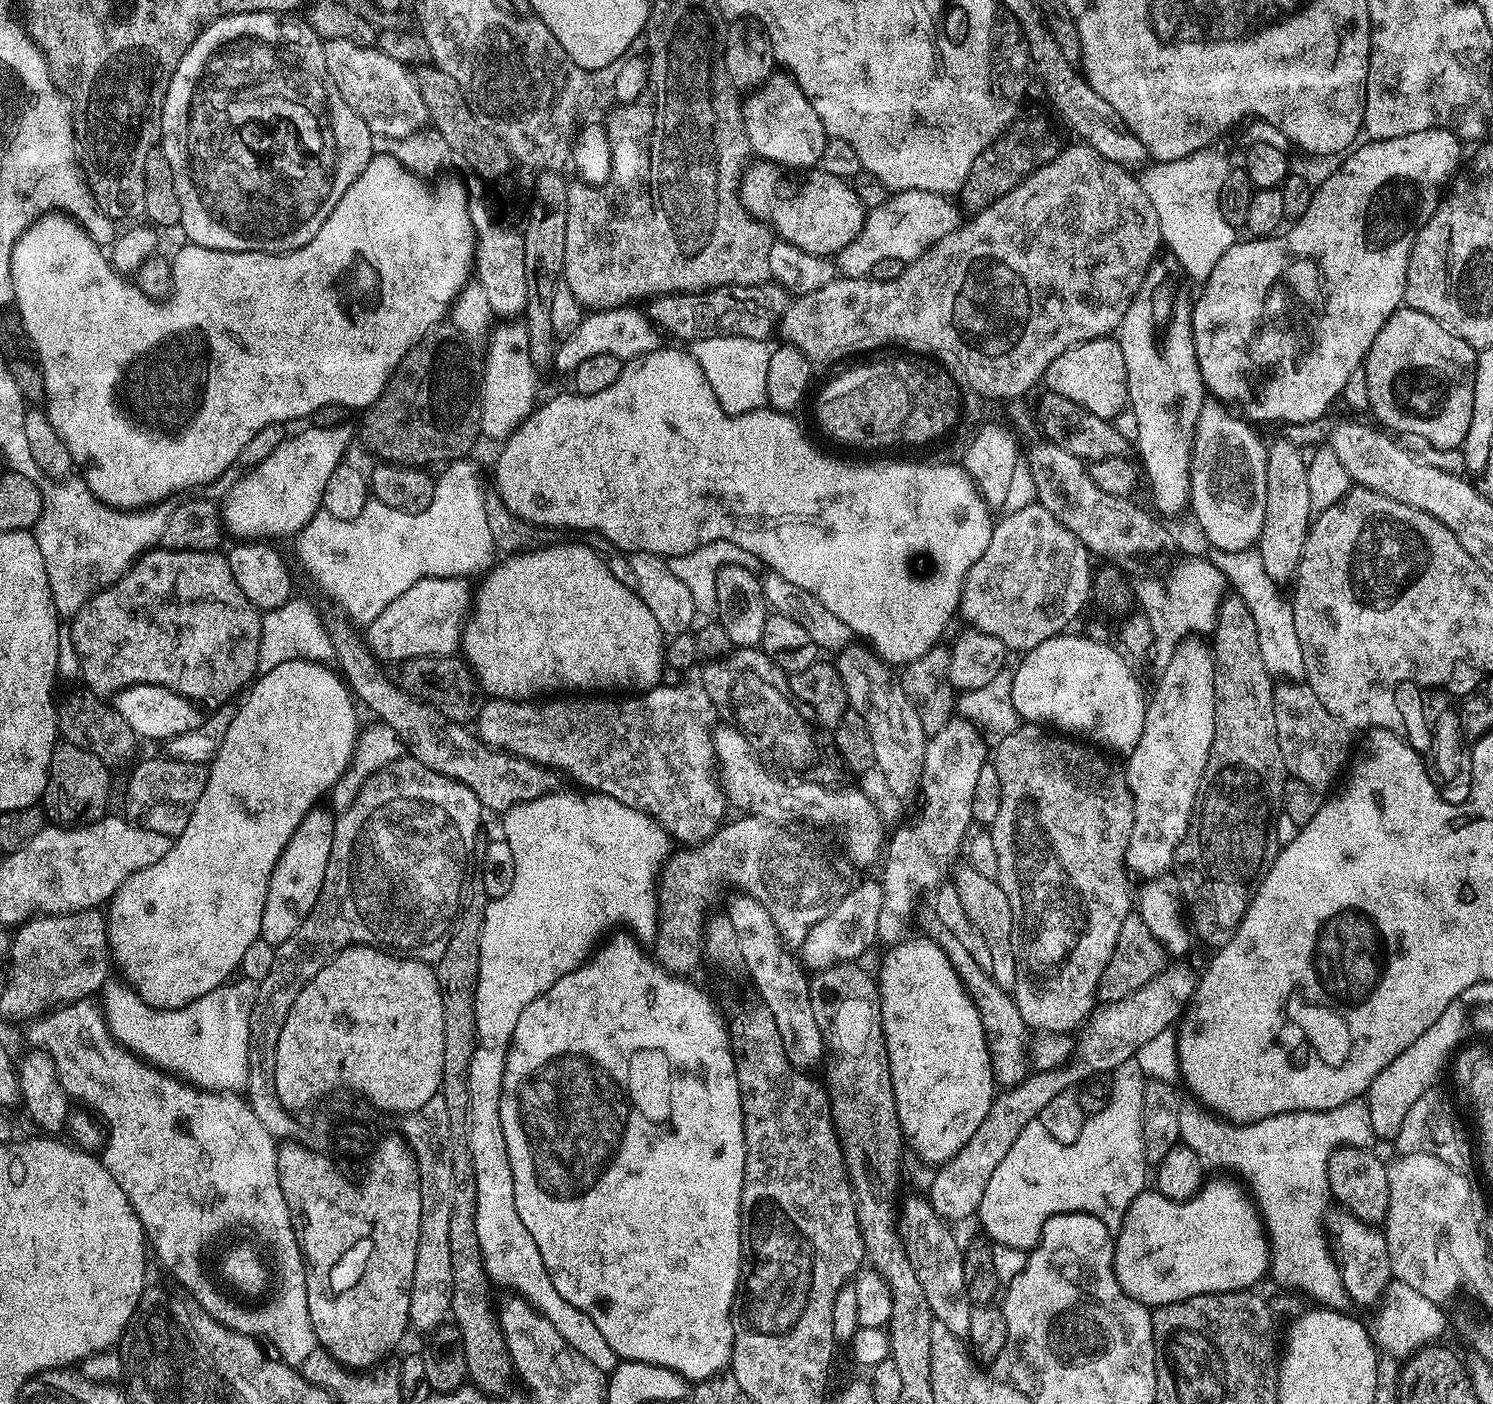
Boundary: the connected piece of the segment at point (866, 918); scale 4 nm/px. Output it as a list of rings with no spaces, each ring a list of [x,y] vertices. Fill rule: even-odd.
[[[879,879],[864,880],[861,884],[853,883],[849,887],[846,898],[822,918],[806,934],[802,945],[802,960],[805,965],[814,970],[828,968],[831,964],[852,962],[862,955],[864,951],[871,949],[877,943],[878,914],[881,913],[883,898],[883,886]]]

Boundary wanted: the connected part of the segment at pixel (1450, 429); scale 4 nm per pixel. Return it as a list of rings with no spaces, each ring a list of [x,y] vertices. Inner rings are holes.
[[[1402,306],[1386,322],[1386,326],[1378,330],[1378,338],[1374,338],[1374,346],[1370,346],[1364,359],[1362,367],[1366,374],[1366,386],[1370,390],[1368,408],[1381,420],[1379,423],[1393,433],[1421,436],[1426,443],[1432,444],[1433,449],[1460,448],[1474,414],[1477,359],[1477,349],[1462,342],[1462,338],[1454,338],[1454,334],[1442,330],[1434,318],[1426,318],[1426,314],[1418,310]]]

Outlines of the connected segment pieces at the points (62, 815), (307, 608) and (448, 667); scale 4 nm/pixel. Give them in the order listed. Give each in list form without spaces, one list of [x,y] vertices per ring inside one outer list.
[[[67,742],[57,743],[52,751],[50,766],[48,767],[48,781],[42,797],[44,815],[56,826],[79,826],[81,824],[93,824],[103,820],[109,815],[108,803],[112,800],[112,776],[113,773],[90,750],[82,750],[78,746]]]
[[[298,596],[289,597],[282,606],[267,609],[261,617],[257,671],[264,675],[283,662],[310,660],[331,663],[335,659],[330,636],[326,634],[323,619],[313,606]]]
[[[419,656],[403,661],[399,665],[398,683],[423,704],[429,704],[434,711],[452,720],[455,724],[471,725],[480,714],[485,702],[482,689],[476,683],[475,675],[463,659],[456,656]]]

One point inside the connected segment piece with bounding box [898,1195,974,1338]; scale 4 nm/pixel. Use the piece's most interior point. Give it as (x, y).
(932, 1249)

